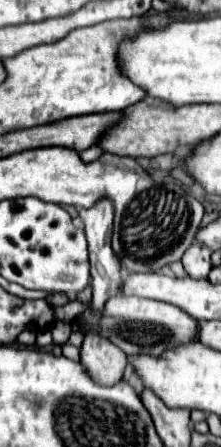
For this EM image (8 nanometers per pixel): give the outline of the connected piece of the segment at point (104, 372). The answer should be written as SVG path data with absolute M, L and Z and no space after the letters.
M94 327L86 329L80 353L80 363L86 365L88 373L98 379L98 383L114 385L122 379L128 355L110 339L102 337Z

